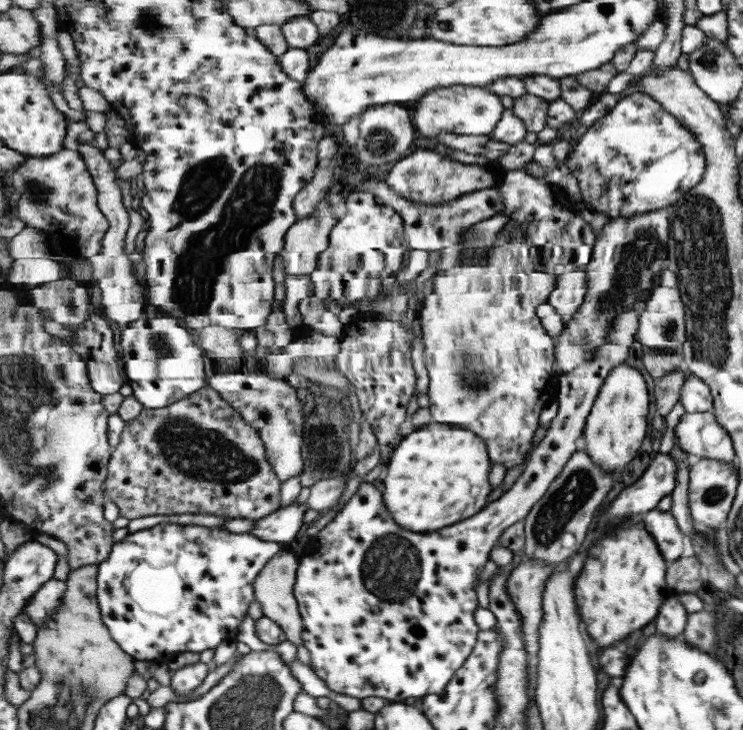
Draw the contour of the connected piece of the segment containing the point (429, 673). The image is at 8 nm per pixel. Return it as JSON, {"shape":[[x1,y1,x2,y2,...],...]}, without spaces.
{"shape":[[649,289,642,290,630,309,625,309,614,320,608,343,596,348,594,359,561,375,557,415,552,419,545,437,531,452,526,467,513,486,481,512,440,531,413,532,391,518,383,500,383,491,375,484,362,483,330,524,307,543,299,560,295,589,305,624,303,646,310,652,315,672,331,690,358,699,376,696,405,702,411,696,442,693,452,682,478,642,480,630,475,622,475,612,479,610,477,586,479,574,489,562,489,552,509,526,527,518,553,481,561,475,570,456,578,451,575,442,579,436,583,438,588,416,607,376,627,358,627,350,637,330,637,312,641,312,649,293]]}

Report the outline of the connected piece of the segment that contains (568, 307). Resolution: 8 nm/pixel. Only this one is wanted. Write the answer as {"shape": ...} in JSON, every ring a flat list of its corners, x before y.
{"shape":[[585,270,568,272,558,276,557,288,553,290,548,303,556,306,557,312,568,324,585,302,588,287,588,274]]}

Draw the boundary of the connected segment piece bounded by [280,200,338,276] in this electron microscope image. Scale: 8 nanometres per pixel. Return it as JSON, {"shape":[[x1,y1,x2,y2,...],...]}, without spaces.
{"shape":[[324,200,318,206,318,211,311,218,297,218,296,223,289,229,285,237,285,247,280,253,282,270,286,275,310,276,312,274,318,267,321,254,329,249,330,234,337,223,338,220,335,218,333,210,329,207,329,200]]}

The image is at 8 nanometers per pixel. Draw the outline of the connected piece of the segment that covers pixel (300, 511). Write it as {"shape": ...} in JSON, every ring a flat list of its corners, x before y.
{"shape":[[308,502,283,506,273,514,254,521,254,529,251,534,260,537,261,540,275,541,291,547,307,526,303,523,303,516,305,516,307,508,310,508]]}

